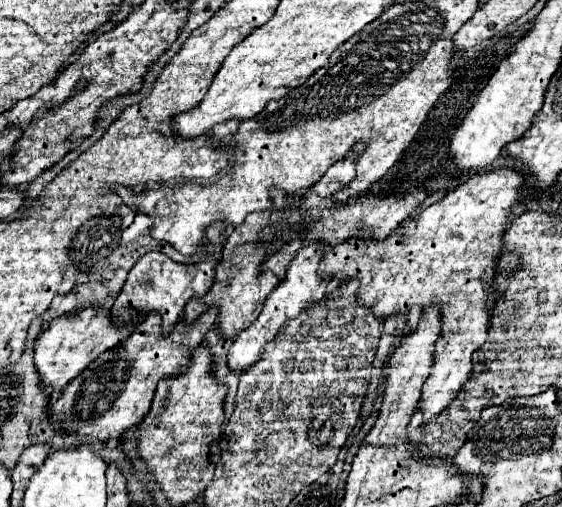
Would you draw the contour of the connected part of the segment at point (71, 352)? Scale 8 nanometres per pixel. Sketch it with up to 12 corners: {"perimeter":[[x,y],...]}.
{"perimeter":[[109,312],[55,318],[35,340],[53,392],[129,336]]}

